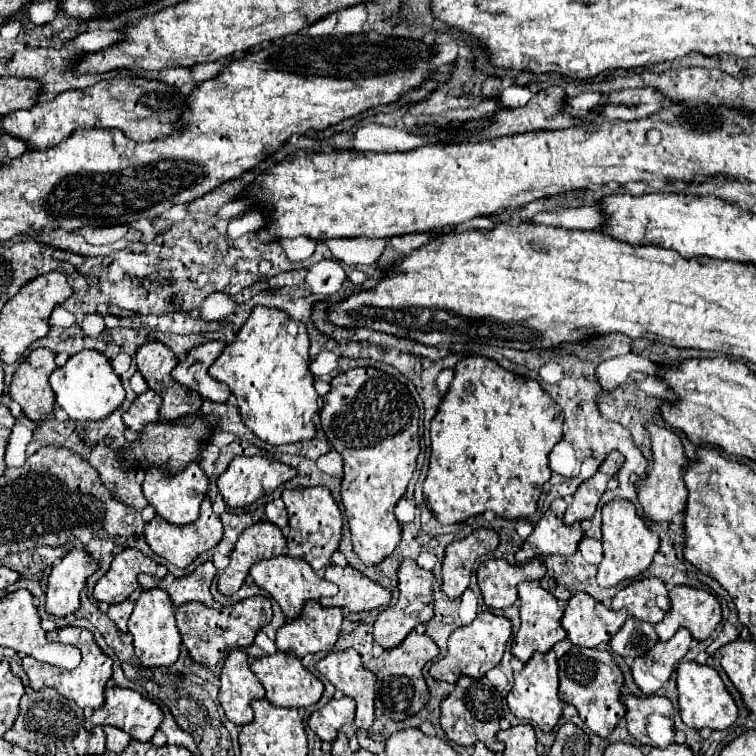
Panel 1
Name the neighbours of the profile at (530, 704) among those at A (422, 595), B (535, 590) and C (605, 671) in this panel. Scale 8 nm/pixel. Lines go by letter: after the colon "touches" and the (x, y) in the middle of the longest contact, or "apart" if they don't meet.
A: apart
B: touches (538, 651)
C: touches (559, 683)

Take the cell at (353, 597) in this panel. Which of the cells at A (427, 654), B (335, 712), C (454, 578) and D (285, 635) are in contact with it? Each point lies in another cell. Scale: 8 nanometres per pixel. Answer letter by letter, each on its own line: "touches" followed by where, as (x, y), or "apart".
A: apart
B: apart
C: apart
D: touches (329, 606)

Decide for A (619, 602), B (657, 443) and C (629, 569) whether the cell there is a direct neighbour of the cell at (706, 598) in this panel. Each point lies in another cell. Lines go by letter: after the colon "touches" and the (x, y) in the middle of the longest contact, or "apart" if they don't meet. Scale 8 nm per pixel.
A: touches (668, 609)
B: apart
C: apart

